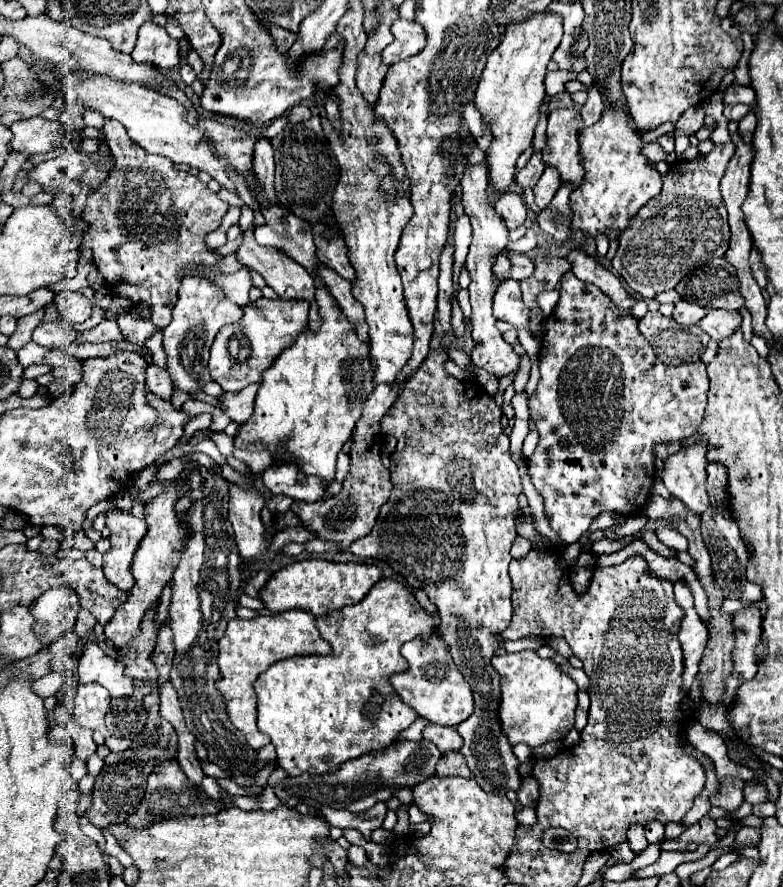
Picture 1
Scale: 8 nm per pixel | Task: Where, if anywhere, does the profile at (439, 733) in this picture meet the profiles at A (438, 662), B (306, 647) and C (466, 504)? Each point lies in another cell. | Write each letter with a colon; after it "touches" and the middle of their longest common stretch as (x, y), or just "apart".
A: touches (441, 725)
B: apart
C: touches (460, 737)

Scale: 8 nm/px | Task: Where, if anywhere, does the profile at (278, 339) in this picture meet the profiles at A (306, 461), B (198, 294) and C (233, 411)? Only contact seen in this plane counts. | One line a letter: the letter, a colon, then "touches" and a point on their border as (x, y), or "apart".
A: touches (280, 353)
B: touches (214, 338)
C: touches (243, 387)

